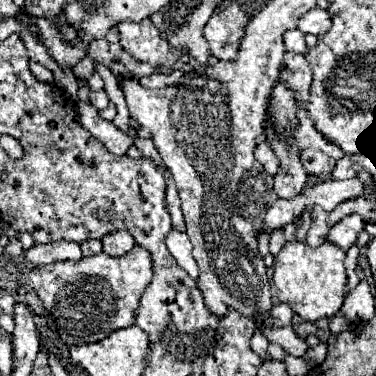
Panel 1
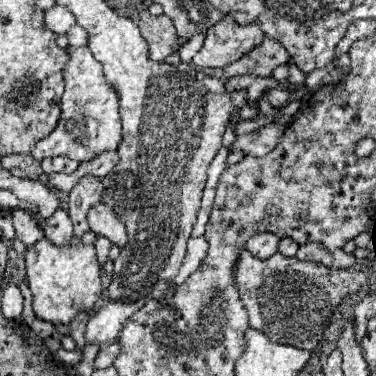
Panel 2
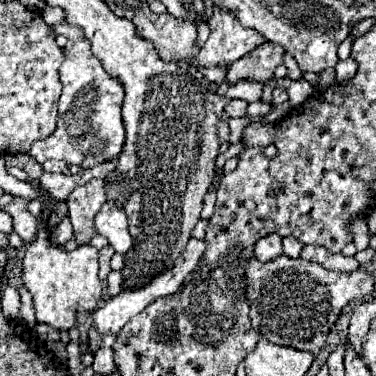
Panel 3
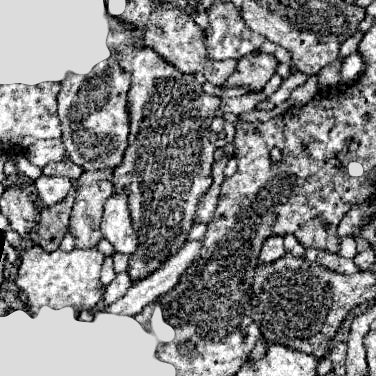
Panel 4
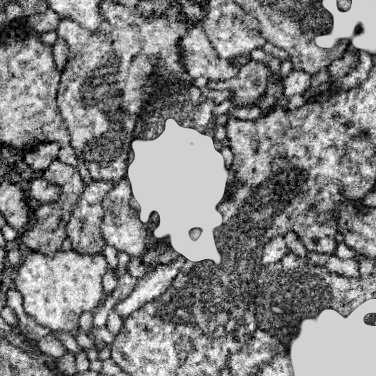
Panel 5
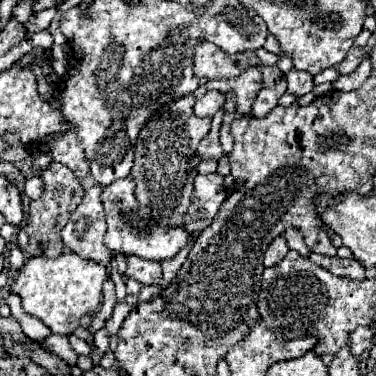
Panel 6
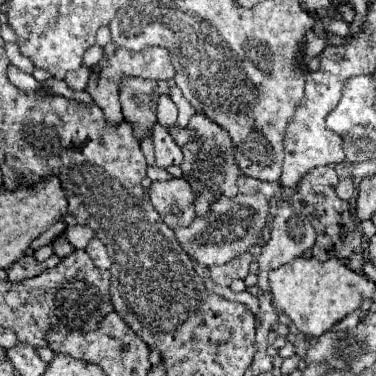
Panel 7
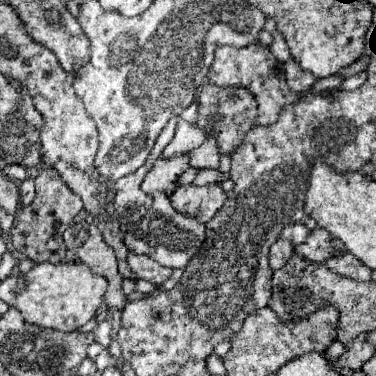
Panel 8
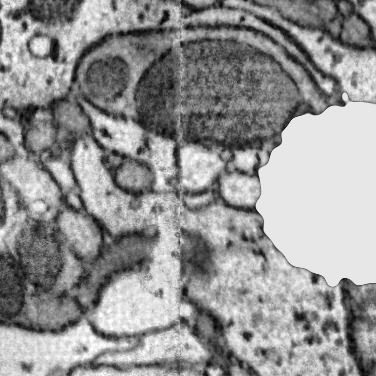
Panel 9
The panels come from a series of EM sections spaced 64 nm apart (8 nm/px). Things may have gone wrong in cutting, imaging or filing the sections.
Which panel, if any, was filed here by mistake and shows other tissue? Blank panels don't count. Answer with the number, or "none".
9

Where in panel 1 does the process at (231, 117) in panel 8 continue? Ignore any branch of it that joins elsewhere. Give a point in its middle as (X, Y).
(107, 52)

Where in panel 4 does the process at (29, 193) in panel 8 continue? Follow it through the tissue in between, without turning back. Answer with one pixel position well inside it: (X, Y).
(51, 191)

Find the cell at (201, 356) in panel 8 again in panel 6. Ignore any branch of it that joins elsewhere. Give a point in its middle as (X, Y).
(170, 346)

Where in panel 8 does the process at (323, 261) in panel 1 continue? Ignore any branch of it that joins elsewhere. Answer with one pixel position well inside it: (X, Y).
(64, 297)

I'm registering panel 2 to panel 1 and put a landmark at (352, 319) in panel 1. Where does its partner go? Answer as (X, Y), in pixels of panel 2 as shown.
(23, 319)

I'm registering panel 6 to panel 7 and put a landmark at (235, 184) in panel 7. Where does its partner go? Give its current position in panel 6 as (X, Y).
(140, 184)

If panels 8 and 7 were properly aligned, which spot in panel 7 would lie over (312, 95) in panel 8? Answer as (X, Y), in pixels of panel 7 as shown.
(63, 95)

